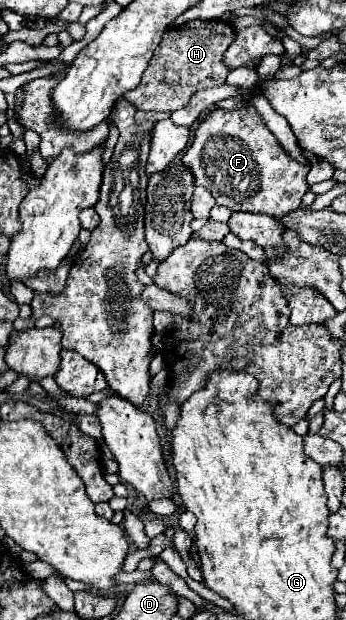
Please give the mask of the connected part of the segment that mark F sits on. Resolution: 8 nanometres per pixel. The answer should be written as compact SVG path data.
M248 102L240 110L210 112L198 126L182 164L192 172L194 184L204 186L216 204L228 206L234 212L264 212L274 218L302 206L302 196L310 190L306 184L308 166L298 166L284 150L272 132Z

